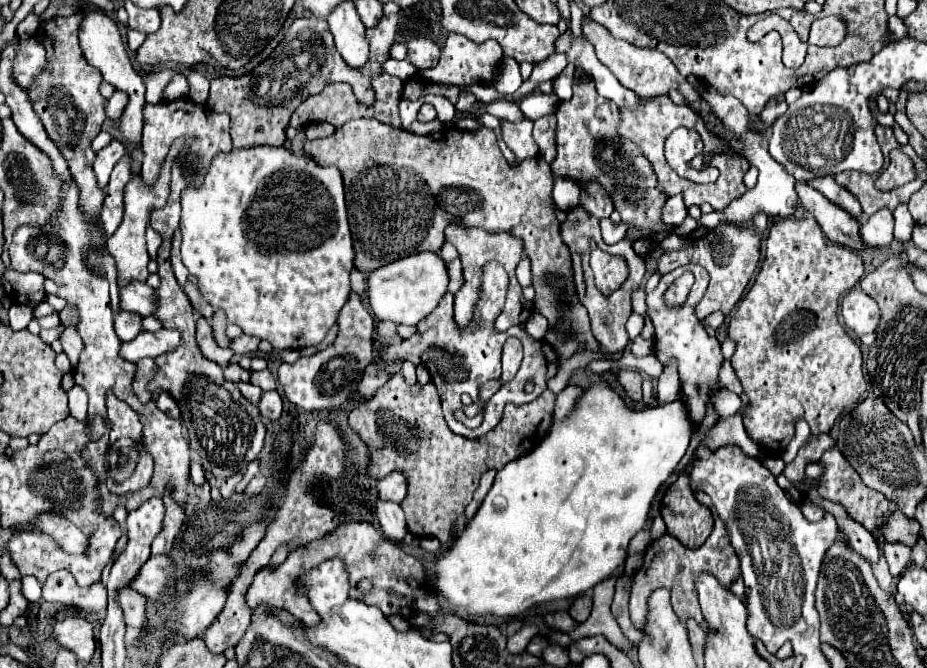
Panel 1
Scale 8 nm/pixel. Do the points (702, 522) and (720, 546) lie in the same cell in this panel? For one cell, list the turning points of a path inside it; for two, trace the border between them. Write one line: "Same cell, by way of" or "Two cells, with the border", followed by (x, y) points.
Two cells, with the border (667, 533), (691, 549), (702, 546), (708, 539), (708, 536), (710, 536), (713, 530), (711, 510), (696, 500), (694, 491)

